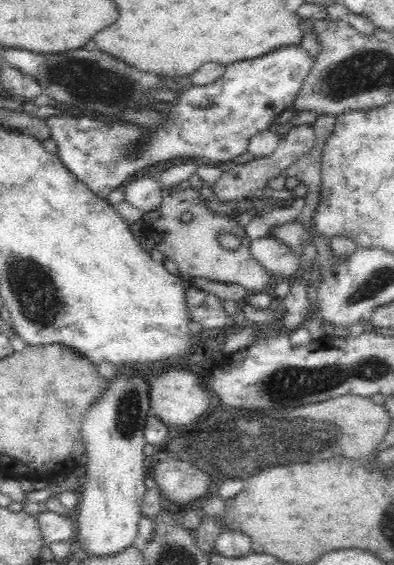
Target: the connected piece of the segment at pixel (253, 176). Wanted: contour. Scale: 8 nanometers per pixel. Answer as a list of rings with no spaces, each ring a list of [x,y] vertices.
[[[299,123],[291,129],[286,128],[281,134],[278,148],[270,156],[253,159],[244,164],[237,164],[224,171],[212,186],[213,194],[221,202],[253,199],[259,190],[263,191],[271,188],[269,186],[271,180],[284,174],[284,171],[289,169],[295,161],[303,157],[305,153],[309,153],[315,147],[316,139],[314,123]]]

